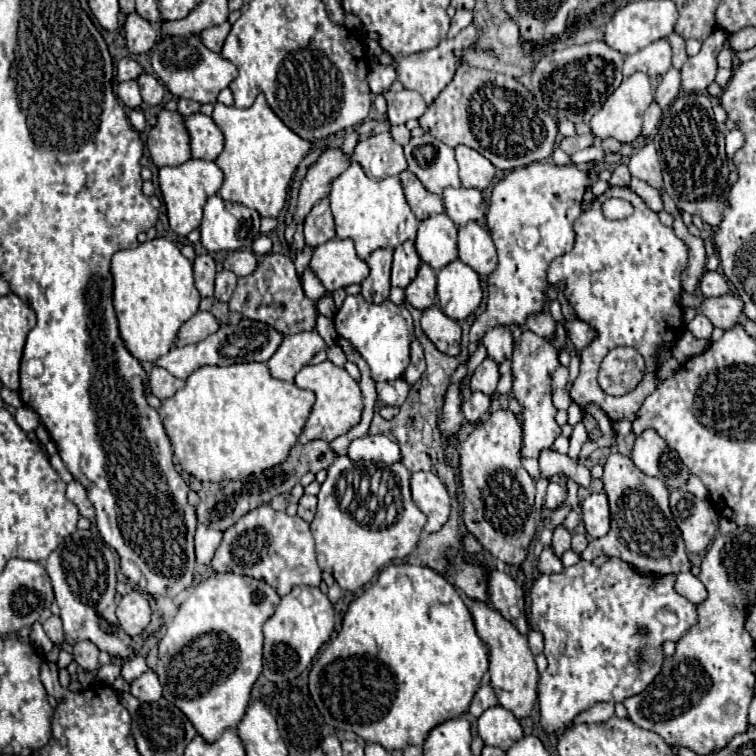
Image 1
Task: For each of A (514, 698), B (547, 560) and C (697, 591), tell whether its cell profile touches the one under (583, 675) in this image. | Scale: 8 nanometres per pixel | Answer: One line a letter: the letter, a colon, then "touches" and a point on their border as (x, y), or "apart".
A: touches (537, 689)
B: touches (551, 573)
C: touches (681, 594)

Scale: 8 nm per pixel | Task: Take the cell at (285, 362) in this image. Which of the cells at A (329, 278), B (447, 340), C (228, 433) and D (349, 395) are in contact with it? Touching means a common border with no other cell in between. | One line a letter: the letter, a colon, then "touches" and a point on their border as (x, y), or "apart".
A: apart
B: apart
C: touches (276, 377)
D: touches (298, 371)

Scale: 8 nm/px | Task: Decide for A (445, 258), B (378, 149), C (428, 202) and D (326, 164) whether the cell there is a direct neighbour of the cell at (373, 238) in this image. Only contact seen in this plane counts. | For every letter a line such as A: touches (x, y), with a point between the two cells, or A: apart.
A: touches (417, 230)
B: touches (368, 175)
C: touches (407, 200)
D: touches (336, 177)

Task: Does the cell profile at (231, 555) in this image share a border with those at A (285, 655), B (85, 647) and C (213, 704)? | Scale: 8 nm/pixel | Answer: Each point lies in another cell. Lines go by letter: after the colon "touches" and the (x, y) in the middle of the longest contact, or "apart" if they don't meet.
A: touches (300, 585)
B: apart
C: touches (249, 577)

